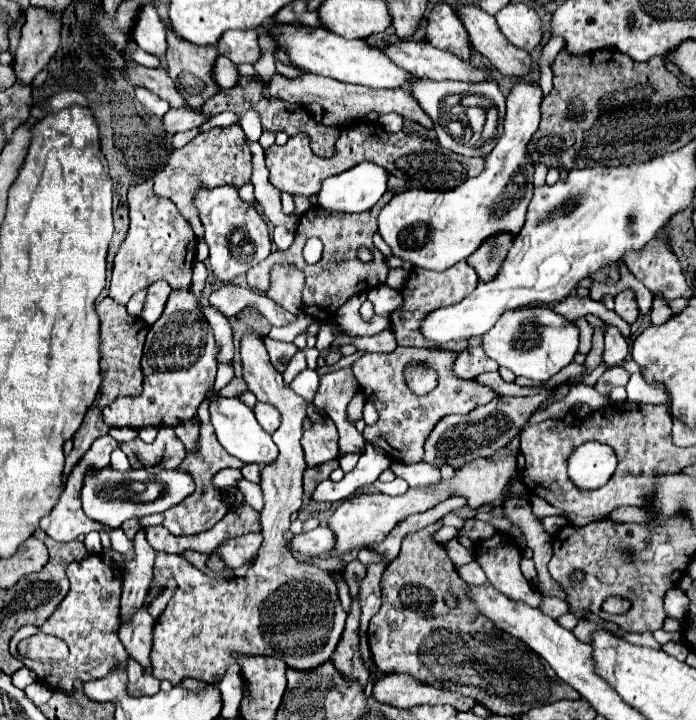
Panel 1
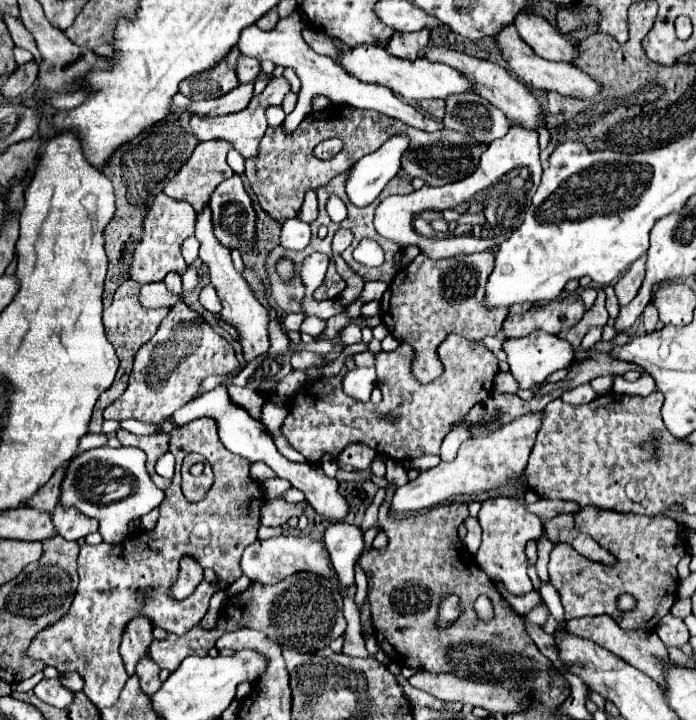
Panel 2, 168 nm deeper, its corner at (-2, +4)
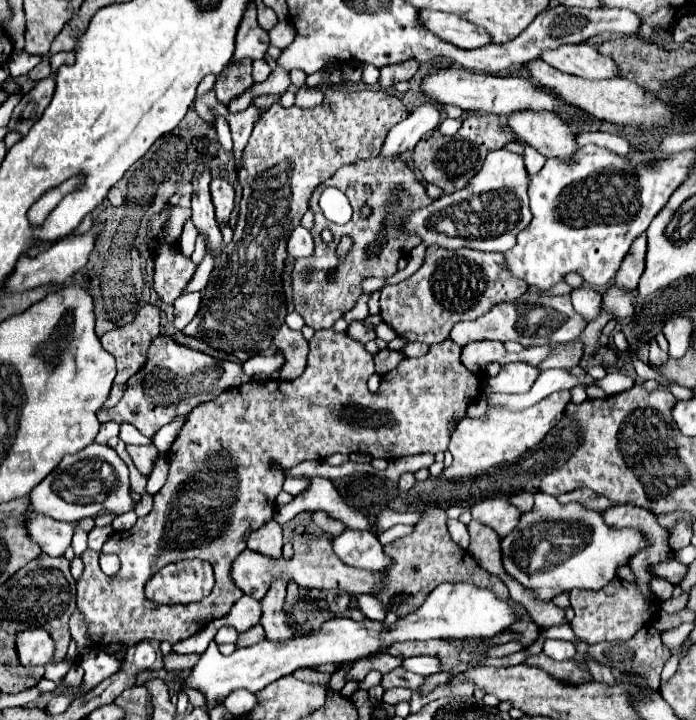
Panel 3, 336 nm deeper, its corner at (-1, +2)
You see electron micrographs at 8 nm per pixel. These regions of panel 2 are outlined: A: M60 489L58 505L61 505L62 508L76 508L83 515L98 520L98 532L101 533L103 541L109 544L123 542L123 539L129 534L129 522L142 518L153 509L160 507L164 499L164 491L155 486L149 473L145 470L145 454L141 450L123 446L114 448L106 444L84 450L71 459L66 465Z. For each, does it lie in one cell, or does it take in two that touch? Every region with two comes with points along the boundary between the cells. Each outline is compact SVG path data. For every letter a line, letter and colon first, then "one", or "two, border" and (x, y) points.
A: one

